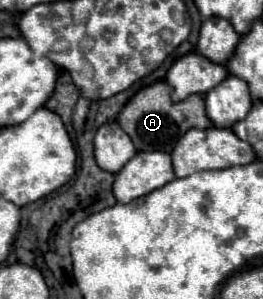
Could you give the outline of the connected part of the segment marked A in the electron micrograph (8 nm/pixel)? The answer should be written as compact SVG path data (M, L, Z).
M157 81L145 89L141 89L119 113L117 123L131 137L137 151L165 151L171 153L175 143L193 127L207 129L211 125L205 115L205 101L201 95L191 95L185 101L173 103L171 89L165 81Z

